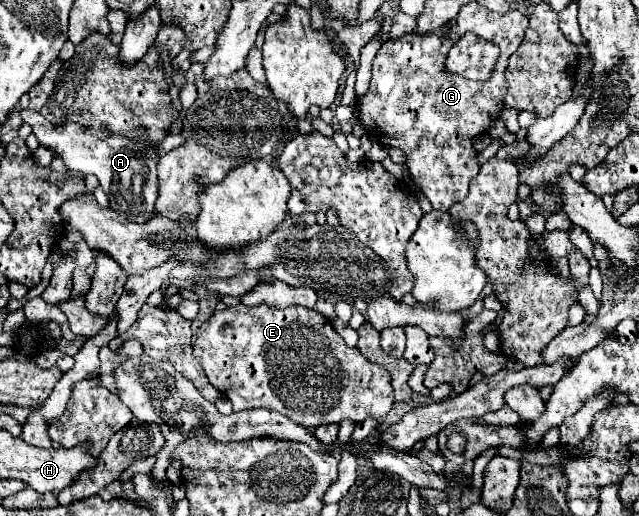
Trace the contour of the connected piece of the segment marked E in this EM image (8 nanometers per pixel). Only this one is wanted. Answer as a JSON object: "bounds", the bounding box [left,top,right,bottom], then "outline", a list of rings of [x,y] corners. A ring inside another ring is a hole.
{"bounds":[193,304,393,430],"outline":[[[237,304],[223,312],[215,312],[199,326],[193,356],[203,366],[211,384],[231,400],[235,412],[267,408],[287,416],[307,430],[315,430],[321,424],[339,424],[345,418],[351,418],[355,424],[365,418],[383,422],[393,406],[389,372],[371,364],[357,348],[349,348],[323,314],[305,306],[289,306],[281,310],[267,304],[255,308]]]}

